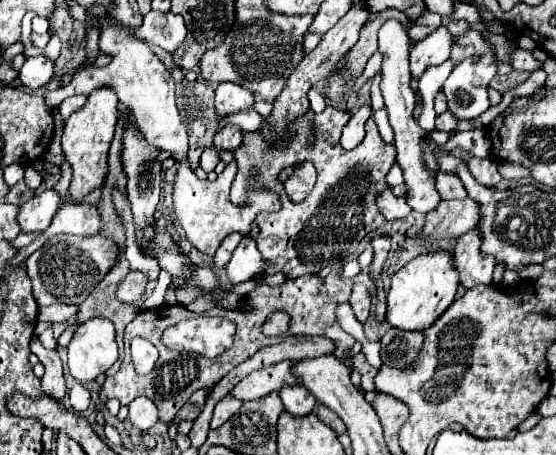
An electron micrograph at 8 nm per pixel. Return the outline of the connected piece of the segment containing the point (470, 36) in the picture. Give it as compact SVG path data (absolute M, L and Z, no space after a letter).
M469 30L461 37L453 37L453 43L459 46L474 45L477 50L474 56L466 58L464 62L454 66L452 74L448 76L448 80L442 86L442 92L446 94L448 110L458 120L474 120L474 118L478 118L482 112L486 112L490 108L490 102L488 102L488 82L496 76L496 56L490 50L490 46L484 44L480 33L475 30Z

